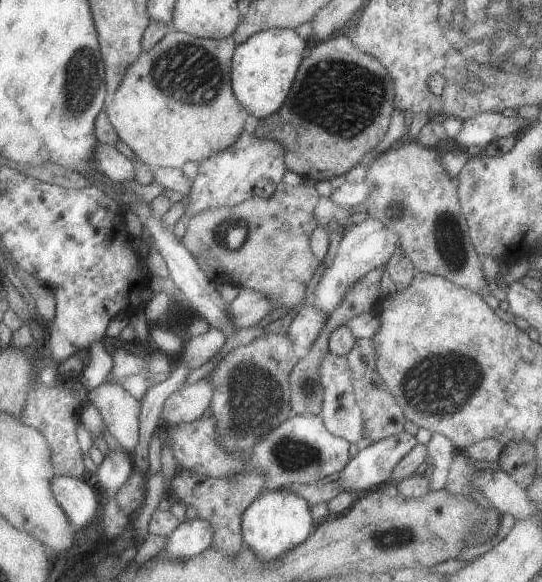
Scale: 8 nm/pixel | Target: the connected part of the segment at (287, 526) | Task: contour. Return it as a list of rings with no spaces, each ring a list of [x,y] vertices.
[[[273,486],[266,489],[244,513],[243,537],[246,546],[255,550],[265,561],[280,558],[315,533],[318,523],[312,516],[311,506],[309,500],[297,492]]]

